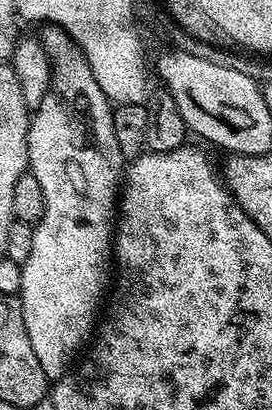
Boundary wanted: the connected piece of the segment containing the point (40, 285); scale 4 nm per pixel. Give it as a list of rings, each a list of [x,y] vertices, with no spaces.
[[[50,23],[43,29],[46,30],[40,33],[40,40],[50,60],[52,76],[44,103],[32,113],[26,159],[29,173],[36,175],[36,183],[44,191],[44,215],[34,225],[32,252],[22,264],[20,300],[36,360],[44,367],[46,378],[57,379],[70,372],[82,344],[84,349],[96,329],[96,318],[108,289],[106,272],[112,269],[112,238],[116,232],[116,202],[124,181],[124,158],[120,143],[116,143],[112,103],[100,91],[100,83],[96,83],[96,75],[92,75],[82,50],[61,26]]]

